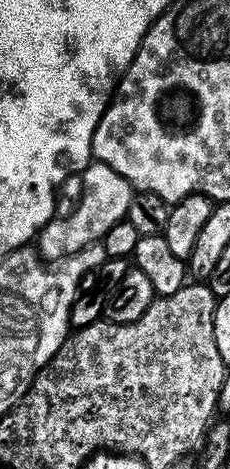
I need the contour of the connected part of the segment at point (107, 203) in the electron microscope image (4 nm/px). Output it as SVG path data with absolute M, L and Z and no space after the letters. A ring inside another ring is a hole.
M92 161L84 168L79 179L84 192L81 193L80 204L73 209L72 216L64 220L54 217L41 229L38 236L41 247L39 250L48 251L49 260L59 261L66 255L78 253L87 243L97 242L115 223L127 220L134 189L130 181L122 177L122 173L114 173L110 165Z

